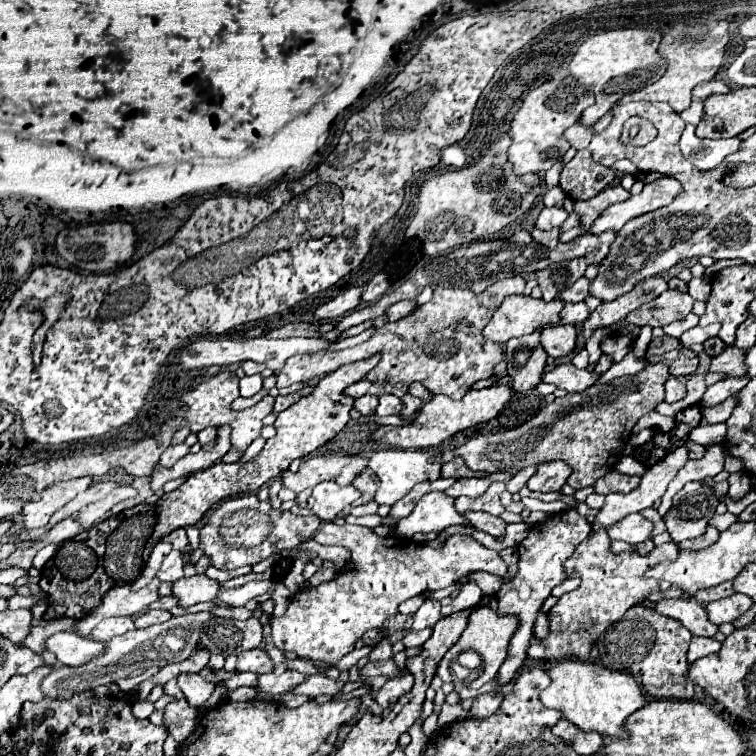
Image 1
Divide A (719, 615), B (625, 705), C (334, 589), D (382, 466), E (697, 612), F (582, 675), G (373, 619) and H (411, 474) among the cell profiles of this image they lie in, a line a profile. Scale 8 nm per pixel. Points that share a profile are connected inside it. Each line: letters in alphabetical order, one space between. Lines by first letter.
A
B F
C G
D H
E

